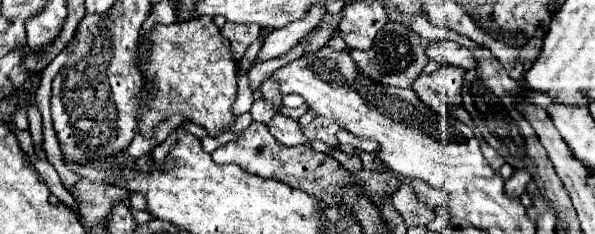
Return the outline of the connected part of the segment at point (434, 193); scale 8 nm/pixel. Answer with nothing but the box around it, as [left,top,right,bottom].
[411,179,449,209]

